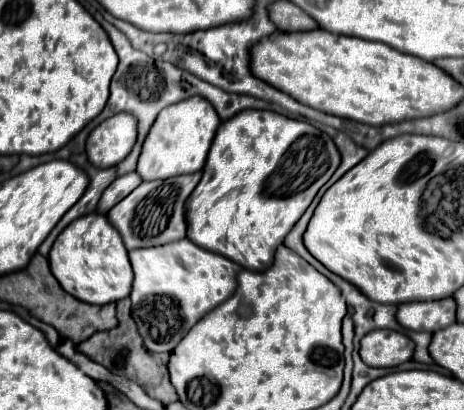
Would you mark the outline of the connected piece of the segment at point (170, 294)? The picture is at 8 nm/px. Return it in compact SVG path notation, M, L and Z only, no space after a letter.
M190 239L150 249L134 249L130 251L130 263L134 269L134 287L130 293L132 319L138 325L146 349L152 353L172 353L208 311L234 295L238 285L236 275L240 267L234 261L206 251Z

